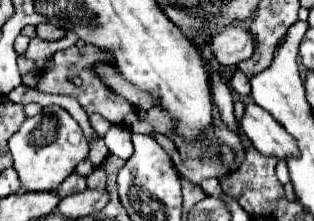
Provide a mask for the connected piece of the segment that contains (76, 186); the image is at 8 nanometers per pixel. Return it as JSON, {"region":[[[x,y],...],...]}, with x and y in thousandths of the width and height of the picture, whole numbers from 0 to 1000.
{"region":[[[229,783],[210,819],[204,819],[204,837],[191,837],[191,855],[178,855],[178,882],[191,891],[191,900],[204,900],[204,891],[223,891],[229,873],[255,873],[255,864],[268,864],[274,855],[274,810],[268,801],[248,801],[242,783]]]}

